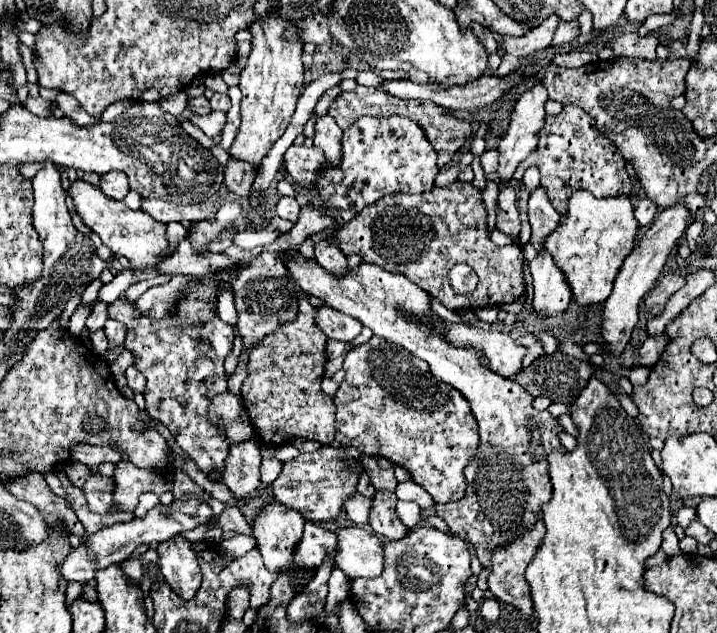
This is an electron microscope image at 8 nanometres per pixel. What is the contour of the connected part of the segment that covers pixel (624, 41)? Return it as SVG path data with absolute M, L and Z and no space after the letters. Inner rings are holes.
M632 33L620 35L612 43L616 57L640 57L640 59L656 59L656 47L658 39L652 35L638 37Z

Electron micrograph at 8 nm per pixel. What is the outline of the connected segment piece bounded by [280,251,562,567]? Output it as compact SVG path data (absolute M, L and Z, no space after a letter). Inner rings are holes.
M282 251L280 257L290 275L308 295L320 297L322 301L326 301L326 305L352 315L362 325L370 327L374 335L384 337L386 341L392 341L418 359L426 361L432 375L456 387L470 401L472 413L478 421L482 445L476 459L464 469L468 481L464 497L456 503L436 505L436 515L444 519L456 535L466 537L470 543L474 543L482 567L490 567L492 549L532 529L536 519L540 517L542 503L550 499L552 485L548 477L548 455L554 449L560 449L556 435L562 431L562 427L548 411L534 409L534 399L528 391L524 391L522 385L484 367L478 361L478 353L474 349L458 349L444 343L438 327L430 337L426 337L414 325L414 321L418 317L432 317L434 321L438 321L438 317L430 309L428 293L416 287L404 275L384 271L382 267L364 261L360 263L360 267L348 269L346 275L338 277L320 267L316 259L306 259L298 251L292 257L290 251ZM400 309L408 311L412 317L404 317Z

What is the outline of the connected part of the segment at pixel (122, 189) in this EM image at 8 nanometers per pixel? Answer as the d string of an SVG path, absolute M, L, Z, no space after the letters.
M110 171L110 173L102 175L102 179L100 179L100 189L102 189L108 197L112 197L112 199L124 199L126 193L130 191L130 187L128 187L128 177L126 177L124 173L120 173L120 171Z

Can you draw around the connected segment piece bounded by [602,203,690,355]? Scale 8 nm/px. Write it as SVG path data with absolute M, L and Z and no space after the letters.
M676 203L668 209L664 209L654 219L654 223L644 233L644 237L636 243L636 249L626 257L624 265L620 267L620 273L614 281L614 289L612 289L610 297L604 301L604 323L602 323L604 345L614 355L620 355L620 351L628 343L628 339L632 335L632 329L638 321L638 305L640 305L642 297L654 287L654 283L660 277L660 271L662 271L672 247L684 235L688 223L690 223L690 209L686 207L686 203Z

